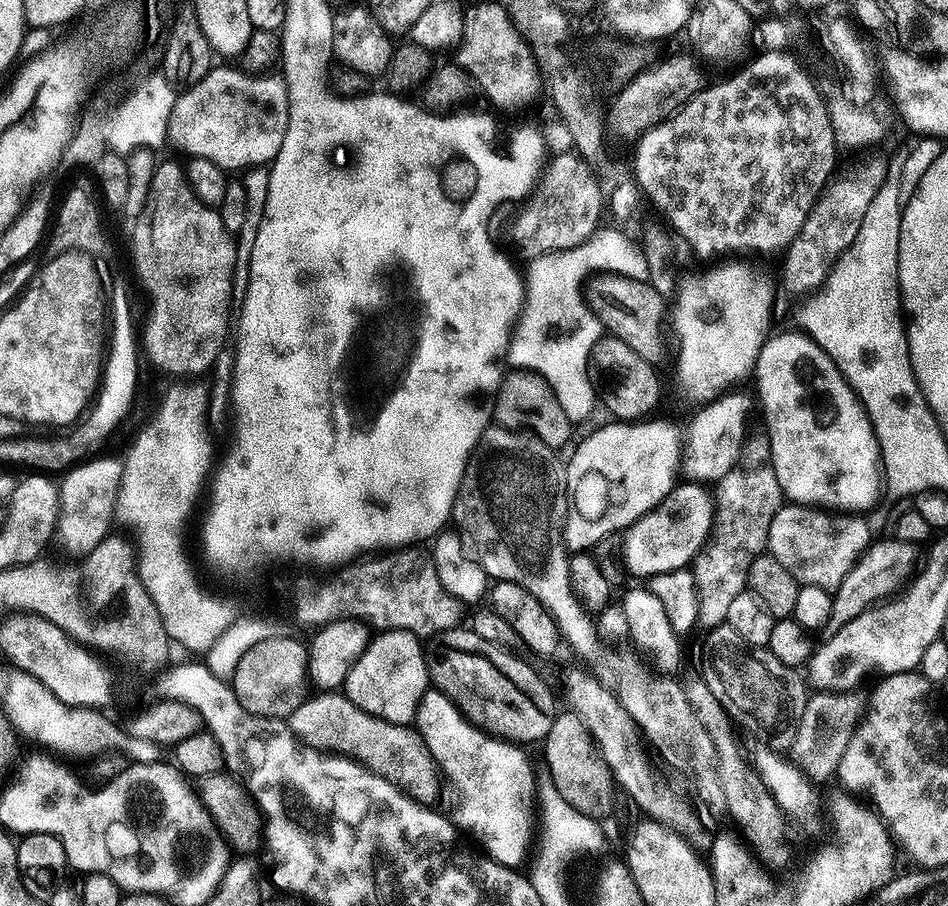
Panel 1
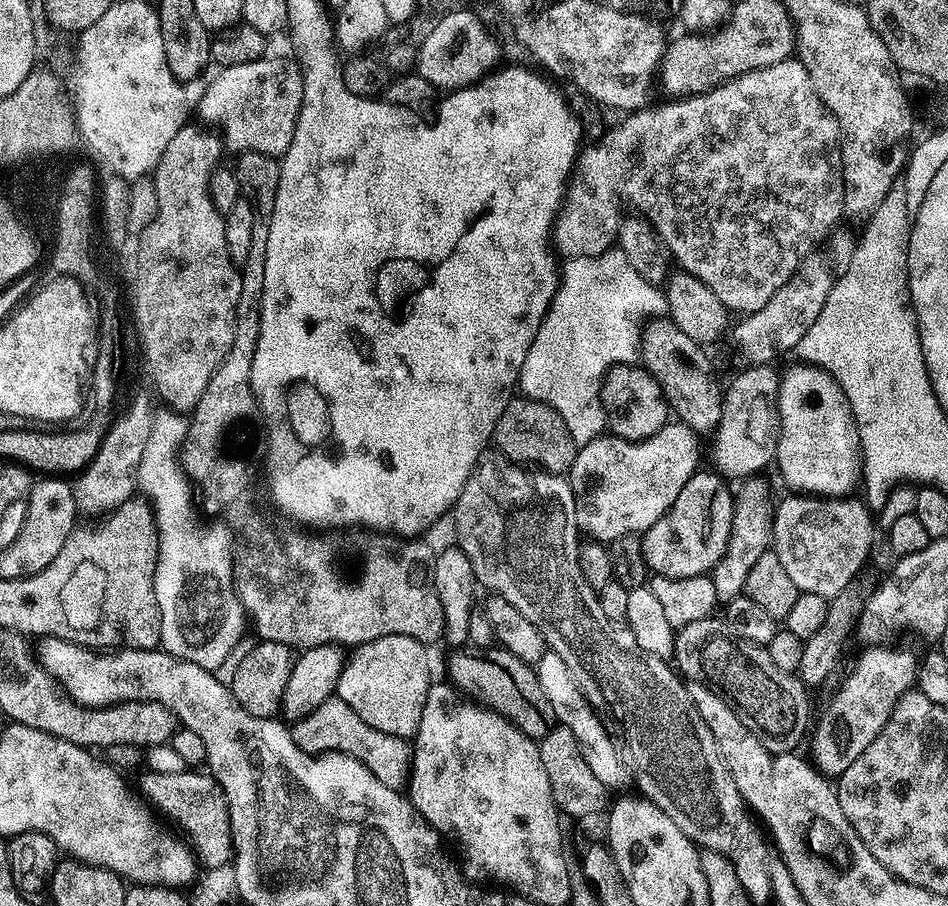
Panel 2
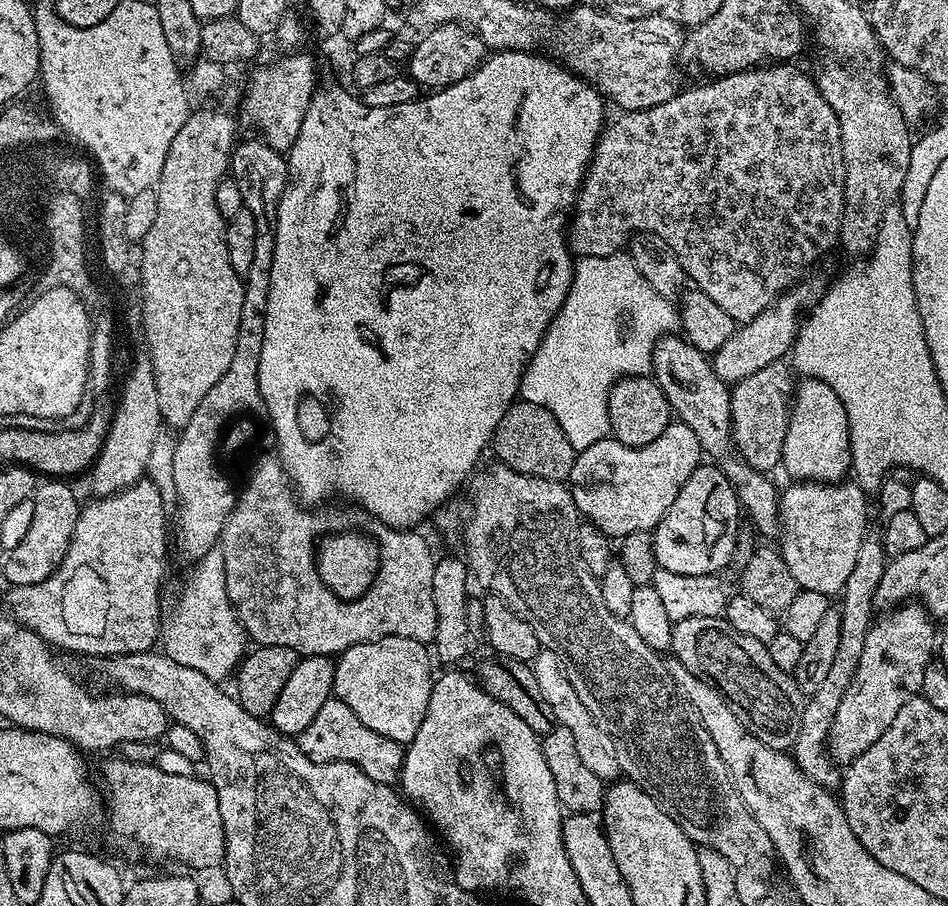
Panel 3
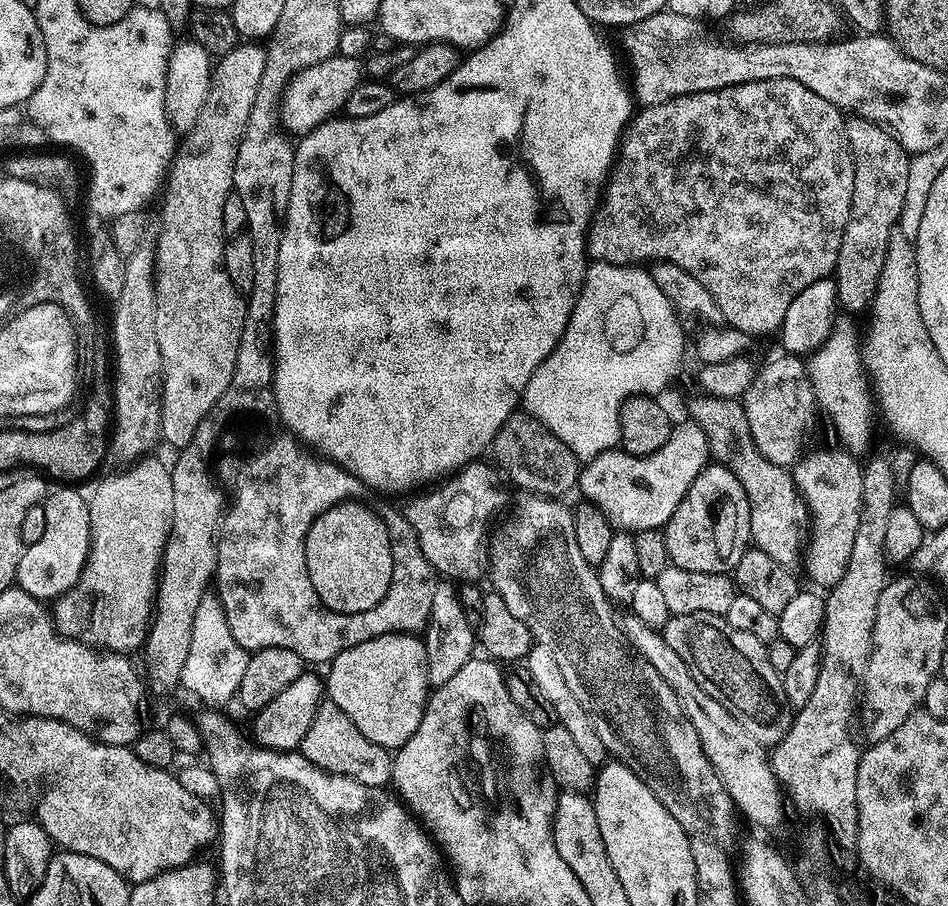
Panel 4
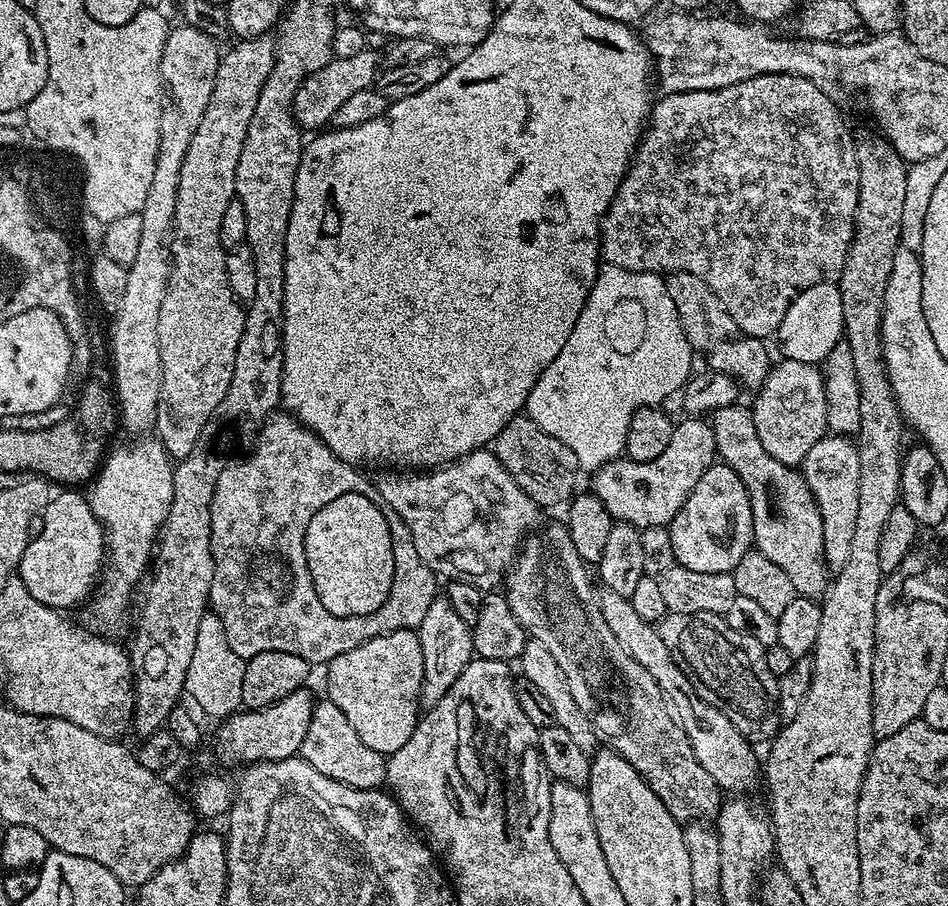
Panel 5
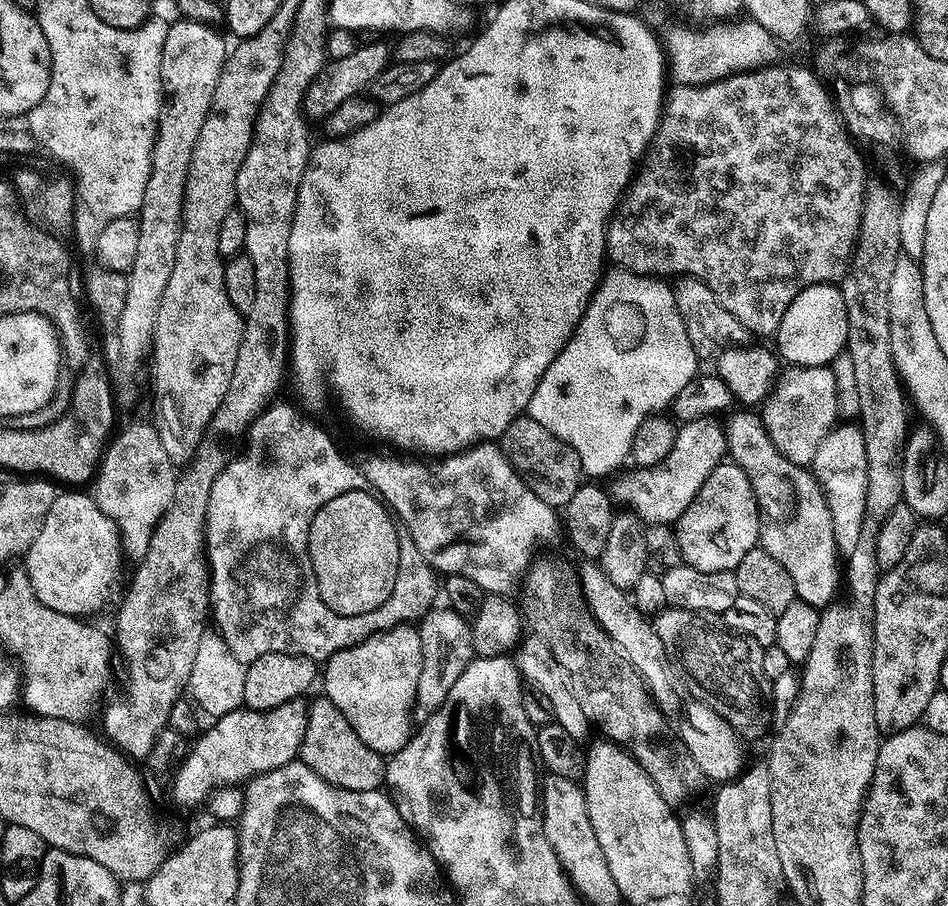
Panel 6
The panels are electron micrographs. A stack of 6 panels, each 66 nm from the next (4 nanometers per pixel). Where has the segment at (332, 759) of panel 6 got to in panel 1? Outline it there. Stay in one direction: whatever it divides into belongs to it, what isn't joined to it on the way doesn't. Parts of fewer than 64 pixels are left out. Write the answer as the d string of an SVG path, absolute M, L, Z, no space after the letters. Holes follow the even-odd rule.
M324 690L316 695L320 696L309 695L301 700L286 718L288 728L300 743L318 752L355 760L421 804L428 806L433 803L438 772L415 727L391 724L374 714L366 714L366 710L354 706L354 702L336 690Z

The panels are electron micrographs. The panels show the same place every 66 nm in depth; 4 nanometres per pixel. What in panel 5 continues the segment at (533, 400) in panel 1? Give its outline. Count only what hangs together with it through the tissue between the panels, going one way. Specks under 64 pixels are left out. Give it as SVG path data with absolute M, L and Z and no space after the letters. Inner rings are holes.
M518 414L506 422L495 438L494 451L498 462L506 466L510 478L514 478L514 482L518 482L520 489L538 506L563 505L571 501L577 491L576 479L582 476L582 469L578 458L574 458L574 450L562 446L558 438L546 434L546 430L542 430L542 426L538 426L538 422L531 420L527 414Z

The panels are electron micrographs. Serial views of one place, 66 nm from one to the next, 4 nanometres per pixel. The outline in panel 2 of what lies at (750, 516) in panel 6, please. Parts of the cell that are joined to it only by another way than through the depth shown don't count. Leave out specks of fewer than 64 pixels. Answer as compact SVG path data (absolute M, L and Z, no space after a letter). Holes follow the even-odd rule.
M698 470L682 486L682 494L674 498L668 512L642 533L640 548L655 575L694 578L711 573L716 567L732 533L734 511L734 492L724 488L723 483L715 471Z

